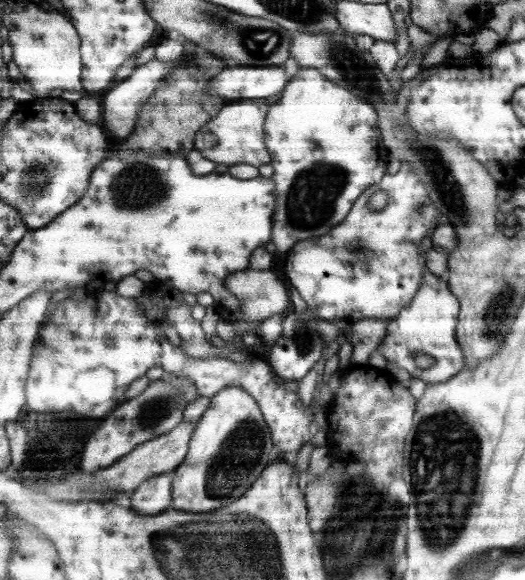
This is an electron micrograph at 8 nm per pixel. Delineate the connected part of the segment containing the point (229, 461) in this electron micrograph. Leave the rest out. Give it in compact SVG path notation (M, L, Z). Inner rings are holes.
M239 386L218 391L210 398L208 408L193 429L185 461L174 470L170 509L204 513L234 503L278 454L269 424L265 422L257 400Z

